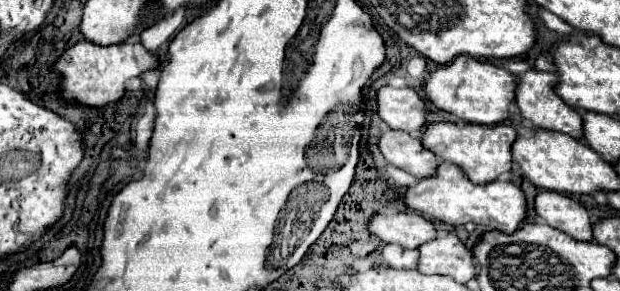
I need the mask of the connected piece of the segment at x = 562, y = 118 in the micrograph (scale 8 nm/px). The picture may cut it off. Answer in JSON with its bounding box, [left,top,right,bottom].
[515,71,581,139]

